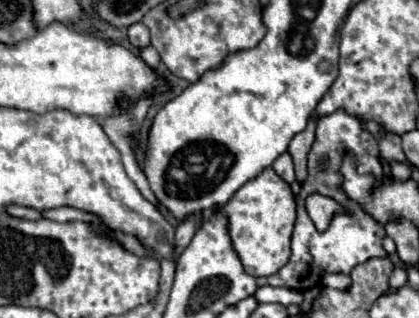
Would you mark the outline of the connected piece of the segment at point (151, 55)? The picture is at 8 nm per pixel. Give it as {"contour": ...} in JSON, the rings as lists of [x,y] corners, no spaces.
{"contour":[[[152,45],[140,49],[140,57],[142,57],[142,59],[144,59],[152,69],[156,69],[158,63],[160,63],[160,55],[158,55],[158,51],[156,51]]]}

